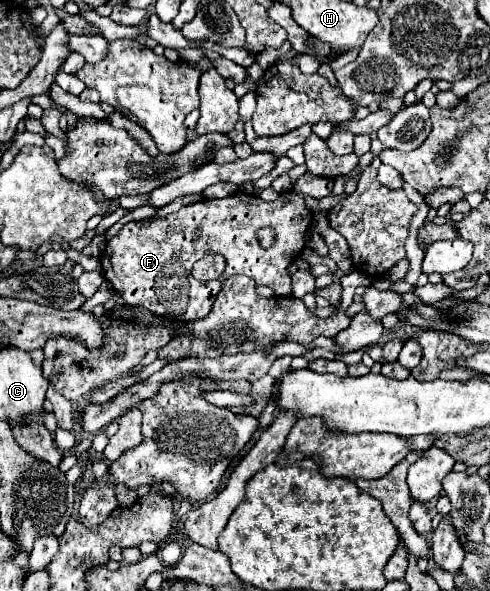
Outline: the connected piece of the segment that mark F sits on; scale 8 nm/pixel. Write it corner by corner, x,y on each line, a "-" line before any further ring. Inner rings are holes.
305,173
303,177
299,177
299,181
297,181
297,185
295,185
295,189
291,189
291,191
285,191
285,193
281,193
273,203
267,203
267,201
263,201
261,197
257,197
257,195
249,195
249,193
245,193
245,191
237,191
237,193
233,193
233,195
229,195
229,197
223,197
223,199
201,199
201,201
197,201
197,203
193,203
193,205
187,205
187,207
183,207
181,211
177,211
177,213
173,213
173,215
167,215
167,217
163,217
163,219
157,219
155,223
147,223
147,225
141,225
141,221
131,221
131,223
127,223
107,245
105,245
105,251
103,251
103,255
101,255
101,267
103,267
103,275
105,275
105,279
113,285
113,291
115,293
119,293
123,299
125,299
125,305
139,305
139,307
145,307
145,309
149,309
151,313
155,313
155,315
163,315
165,319
169,319
169,321
181,321
181,323
193,323
193,321
197,321
197,319
203,319
207,313
209,313
209,307
213,305
213,299
215,299
215,295
217,295
217,291
219,291
219,287
221,287
221,281
223,279
227,279
229,275
237,275
237,273
241,273
241,275
247,275
247,277
251,277
251,279
255,279
255,283
257,285
267,285
267,287
271,287
273,291
275,291
275,295
281,295
281,297
287,297
287,295
291,295
291,275
289,275
289,271
287,271
287,267
291,265
291,261
297,257
302,251
303,247
305,247
305,243
303,243
303,231
309,227
309,223
311,223
311,211
307,209
307,205
305,205
305,197
307,195
313,195
313,197
317,197
317,199
321,199
321,197
327,197
329,193
331,193
331,187
333,187
333,179
321,179
321,177
315,177
315,175
309,175
309,173
-
265,227
271,227
273,231
275,231
275,239
273,239
273,243
271,243
271,247
261,247
261,243
259,243
259,231
261,229
265,229
-
209,253
219,253
219,255
223,255
225,257
225,261
227,261
227,265
225,265
225,271
221,273
221,277
223,279
213,279
213,281
205,281
205,283
201,283
201,281
197,281
197,279
193,279
191,277
191,265
195,263
195,261
199,261
203,255
209,255

